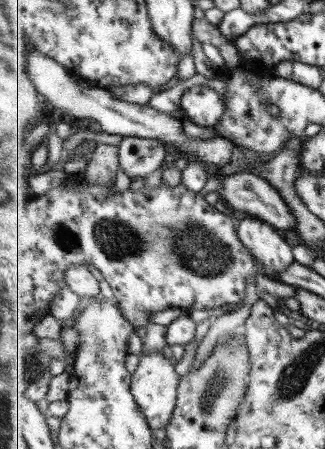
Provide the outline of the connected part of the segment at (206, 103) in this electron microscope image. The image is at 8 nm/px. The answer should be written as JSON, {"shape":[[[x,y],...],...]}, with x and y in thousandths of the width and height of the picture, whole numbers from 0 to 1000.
{"shape":[[[600,192],[563,205],[557,245],[594,276],[652,285],[680,274],[695,229],[662,198]]]}

